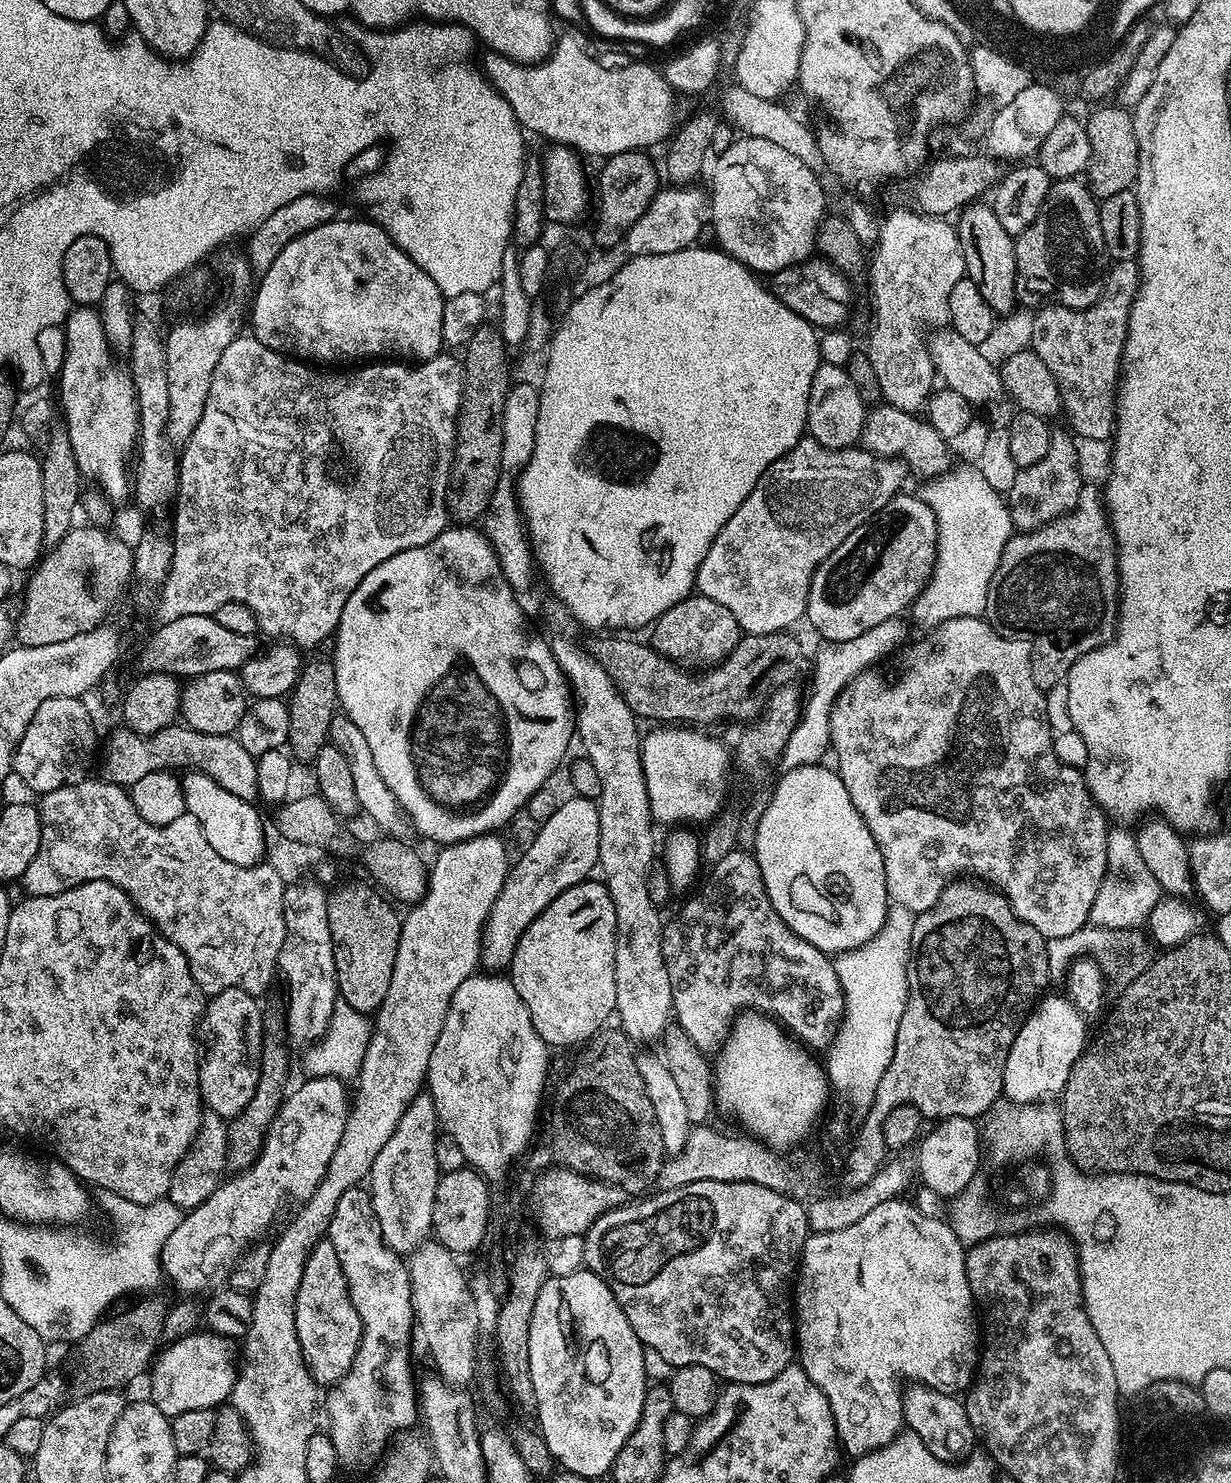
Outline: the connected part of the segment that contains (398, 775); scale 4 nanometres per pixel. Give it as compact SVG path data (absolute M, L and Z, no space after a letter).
M449 526L438 534L438 538L434 538L422 546L414 546L410 550L402 550L398 554L394 554L394 558L386 558L386 562L374 566L374 570L370 570L370 574L366 574L366 578L362 578L362 582L358 582L354 594L350 594L350 598L342 610L342 618L338 622L334 633L334 641L336 640L334 663L336 666L336 681L338 682L336 698L339 707L342 709L343 715L348 716L350 722L354 722L354 726L358 726L358 730L362 730L363 736L366 737L366 743L369 744L370 750L374 753L374 763L378 766L378 774L382 774L382 782L386 782L386 786L390 786L394 798L398 798L400 809L408 817L411 827L415 831L417 828L426 839L433 840L436 846L447 846L449 844L457 844L463 840L469 840L475 836L486 836L500 830L496 828L502 827L503 824L510 823L515 818L516 811L551 778L552 771L559 766L560 759L563 758L564 751L568 748L568 739L573 739L574 736L574 700L570 695L568 679L564 677L564 671L558 666L547 639L543 635L540 637L528 625L528 620L524 617L524 612L520 609L520 604L516 601L516 598L518 598L517 593L507 584L507 578L504 576L502 569L500 569L500 562L498 557L496 557L495 550L492 548L492 542L485 533L476 526Z

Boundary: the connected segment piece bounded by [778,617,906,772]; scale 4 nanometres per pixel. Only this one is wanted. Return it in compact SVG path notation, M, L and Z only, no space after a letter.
M901 617L887 619L874 626L871 630L855 638L842 640L821 639L814 654L814 674L810 696L805 697L801 714L795 729L787 739L780 756L778 766L781 771L798 769L804 765L821 763L829 753L830 740L830 710L840 696L840 692L860 672L873 667L874 661L890 653L906 636L906 626Z

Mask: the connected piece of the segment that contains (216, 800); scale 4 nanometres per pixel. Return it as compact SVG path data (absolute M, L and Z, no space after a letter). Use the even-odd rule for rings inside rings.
M192 770L187 775L182 780L186 812L198 818L202 834L206 834L206 842L210 842L226 862L234 862L234 866L248 868L251 864L261 863L265 859L264 824L256 813L257 805L230 794L204 772Z

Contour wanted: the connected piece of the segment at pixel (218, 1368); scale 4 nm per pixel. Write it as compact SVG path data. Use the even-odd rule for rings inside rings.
M197 1330L178 1338L155 1357L152 1374L152 1403L169 1418L186 1414L186 1410L213 1410L231 1397L238 1371L238 1356L232 1353L233 1341L217 1332Z

